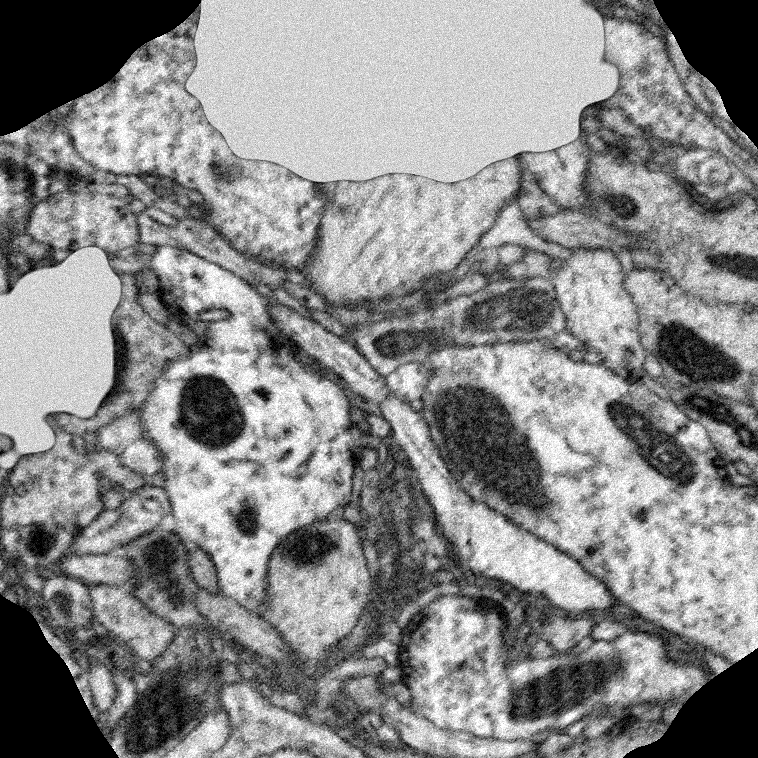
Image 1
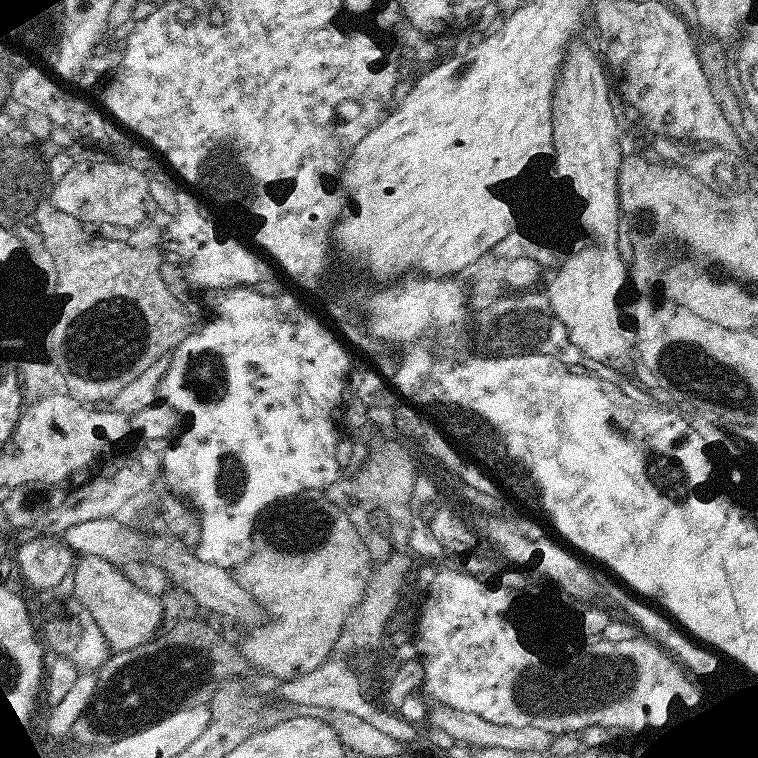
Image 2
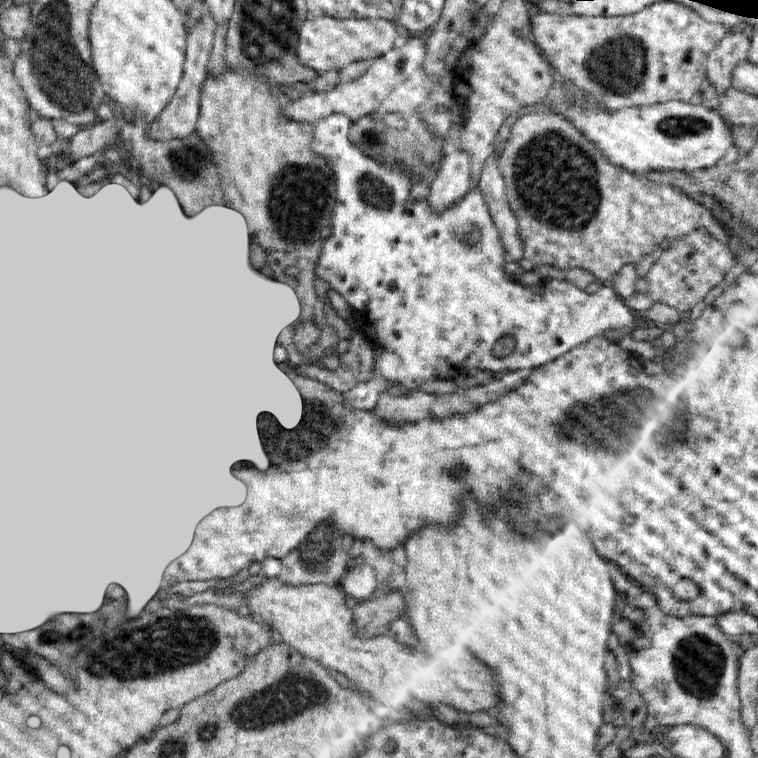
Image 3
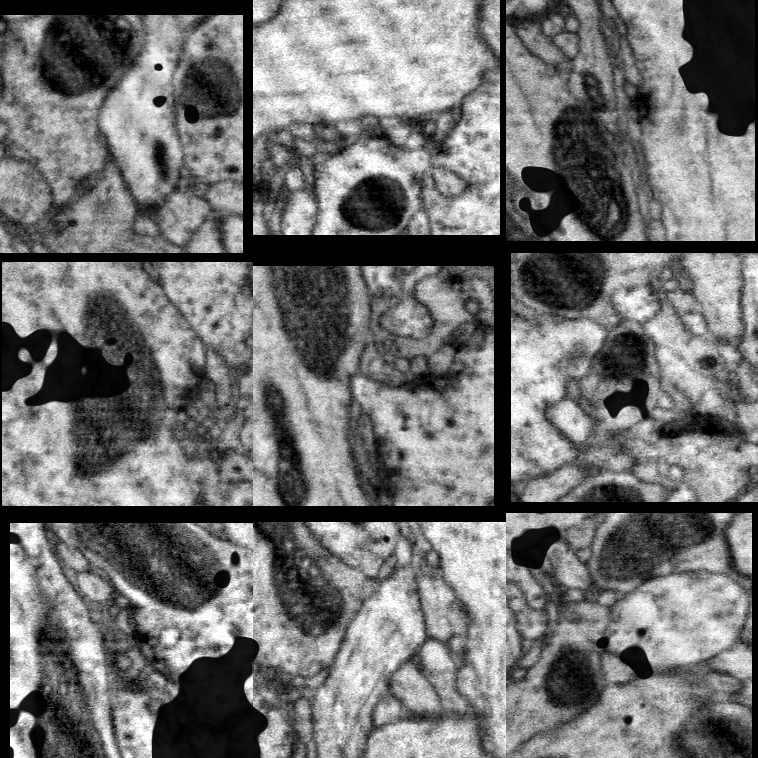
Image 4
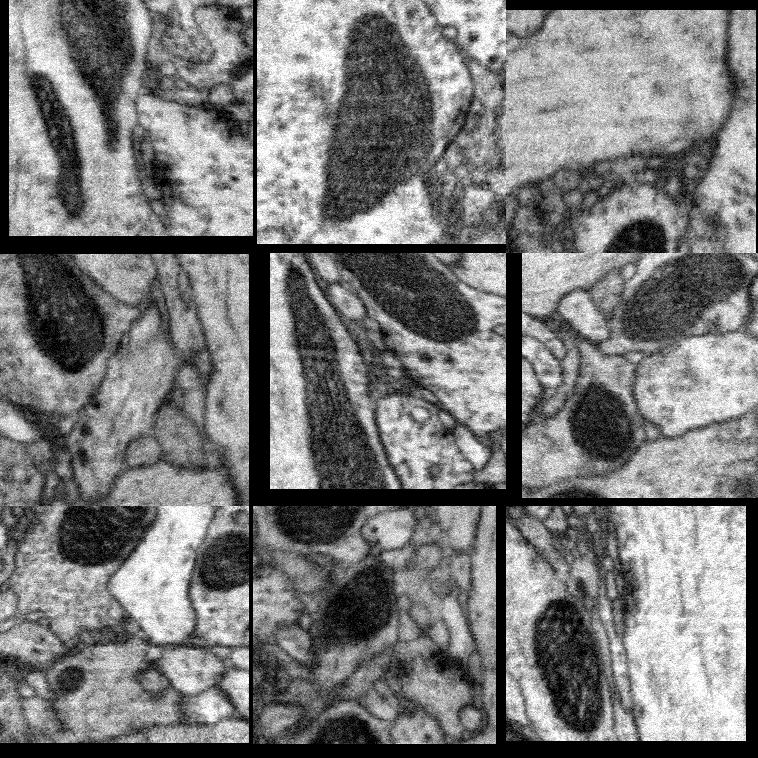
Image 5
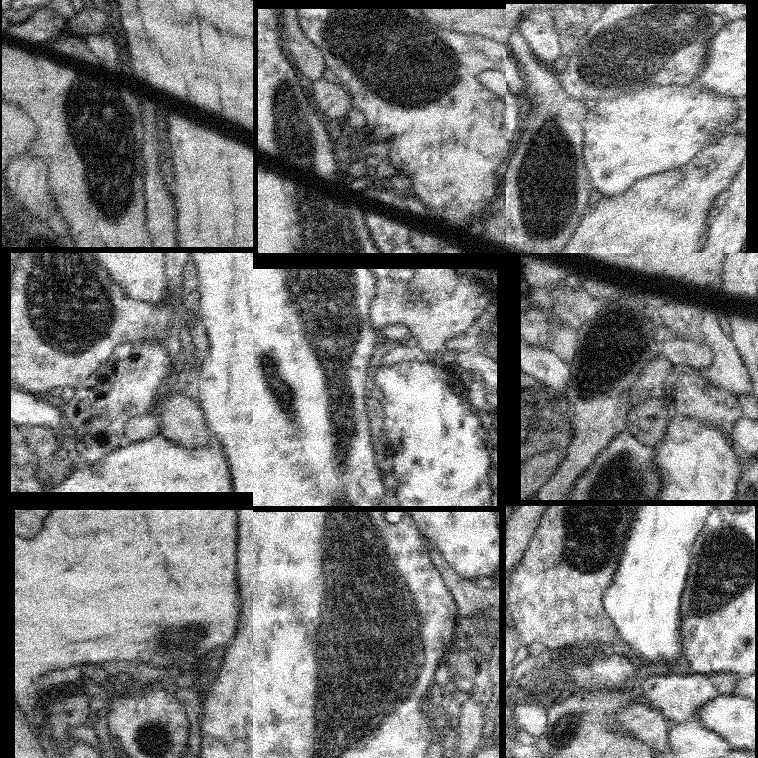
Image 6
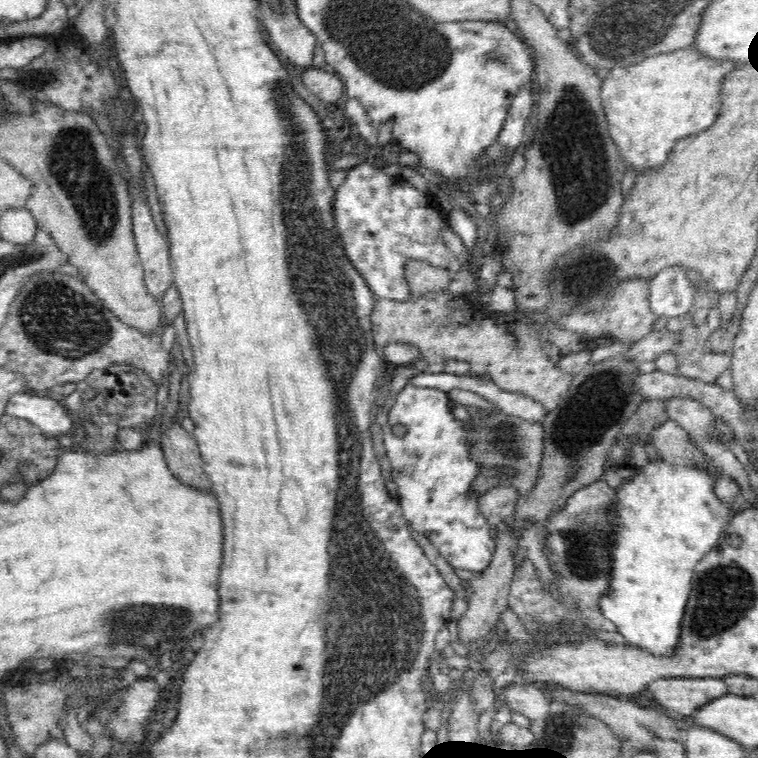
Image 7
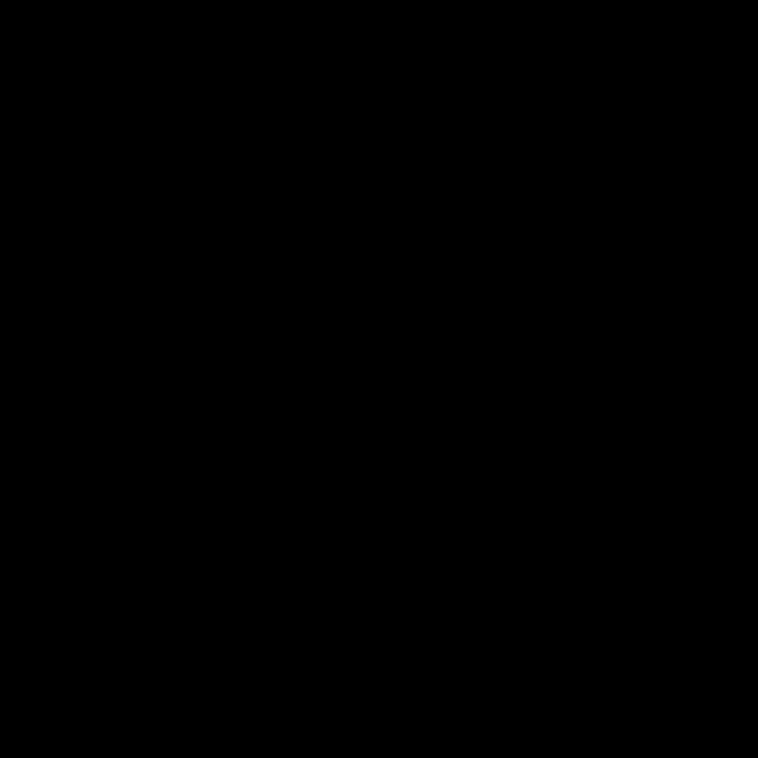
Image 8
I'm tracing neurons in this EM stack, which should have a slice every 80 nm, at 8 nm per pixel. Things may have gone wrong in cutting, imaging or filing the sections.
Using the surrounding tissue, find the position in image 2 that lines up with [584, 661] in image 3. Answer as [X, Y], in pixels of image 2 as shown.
[507, 37]

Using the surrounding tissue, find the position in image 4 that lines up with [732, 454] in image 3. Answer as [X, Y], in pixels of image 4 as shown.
[92, 490]

